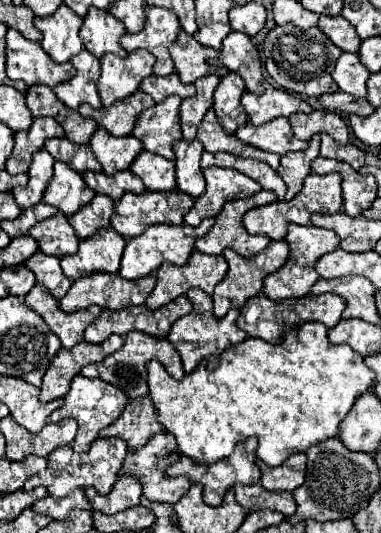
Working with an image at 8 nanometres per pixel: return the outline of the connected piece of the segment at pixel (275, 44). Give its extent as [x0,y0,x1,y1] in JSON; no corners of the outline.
[264,23,342,97]

